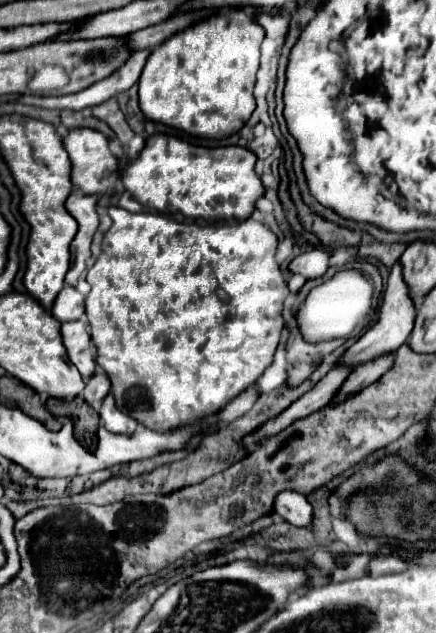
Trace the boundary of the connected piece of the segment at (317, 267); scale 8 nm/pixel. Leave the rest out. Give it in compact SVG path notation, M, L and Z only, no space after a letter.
M314 248L310 252L296 256L288 268L290 272L304 276L306 280L312 280L312 278L320 278L328 270L328 258L330 258L328 252Z

